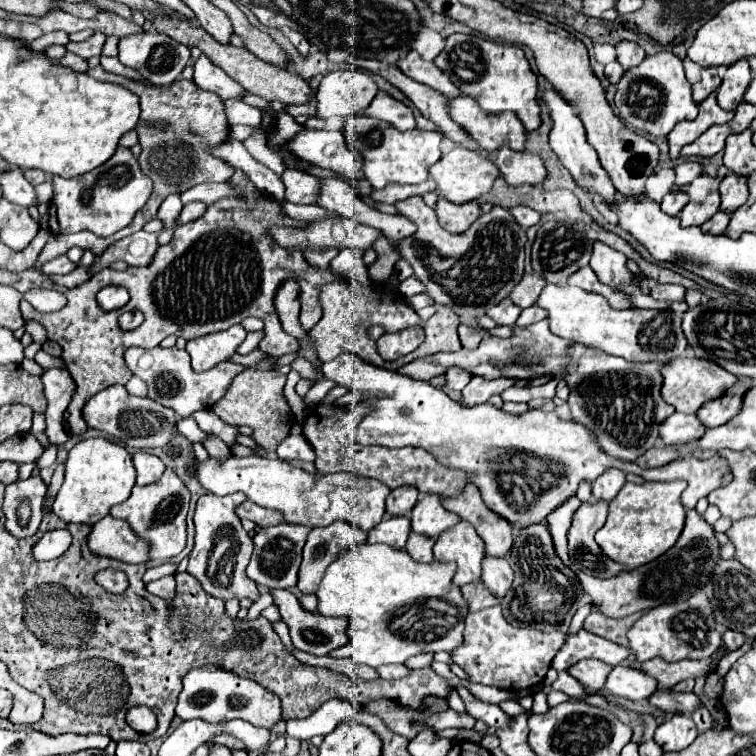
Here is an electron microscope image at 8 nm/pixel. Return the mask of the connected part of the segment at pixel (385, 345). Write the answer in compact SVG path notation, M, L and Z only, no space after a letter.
M413 325L403 331L397 331L397 333L385 333L377 341L377 351L385 361L395 361L395 359L415 351L423 343L423 339L425 339L423 327Z

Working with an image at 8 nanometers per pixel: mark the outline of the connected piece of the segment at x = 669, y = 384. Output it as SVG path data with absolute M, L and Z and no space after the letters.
M673 359L671 363L667 363L663 369L663 387L661 387L661 395L663 399L673 405L677 411L681 413L697 413L697 409L711 399L721 397L735 381L737 377L729 371L725 371L723 367L719 367L713 361L707 359Z

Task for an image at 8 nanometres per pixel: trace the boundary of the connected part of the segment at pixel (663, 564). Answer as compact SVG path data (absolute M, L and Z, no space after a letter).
M691 509L691 511L687 511L687 521L685 521L685 529L683 529L681 537L659 559L655 559L635 571L621 573L609 581L589 577L581 571L575 571L575 575L581 583L581 589L591 597L591 603L595 605L595 609L599 613L603 613L605 617L619 619L619 617L627 617L631 613L645 611L645 609L651 609L651 607L657 607L663 603L683 601L683 595L703 589L703 585L709 581L711 571L717 561L719 561L719 543L715 539L713 527L695 509Z

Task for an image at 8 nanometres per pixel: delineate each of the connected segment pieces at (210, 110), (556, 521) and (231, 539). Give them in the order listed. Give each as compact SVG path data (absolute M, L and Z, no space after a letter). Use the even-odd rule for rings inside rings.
M101 65L89 69L87 73L91 77L95 77L97 81L103 81L103 83L125 85L125 89L129 89L131 93L135 93L139 97L141 127L139 127L137 133L139 133L139 143L143 147L143 151L139 155L139 165L141 165L141 171L147 177L151 177L153 193L151 193L147 205L135 215L131 225L127 225L125 229L121 229L119 233L115 233L111 237L95 237L89 231L79 231L79 233L73 234L51 234L41 251L41 255L39 255L39 259L37 259L37 263L35 263L35 269L39 269L49 259L65 255L71 247L89 249L95 257L99 257L99 253L103 253L103 249L107 249L109 245L113 245L115 241L119 241L123 237L129 237L131 233L141 231L147 221L155 219L157 209L159 209L161 201L167 195L183 193L183 191L191 189L193 185L207 183L207 181L215 181L215 183L229 181L233 177L233 173L235 173L235 171L231 171L231 167L225 161L221 161L221 159L213 157L211 153L207 153L207 145L219 145L219 141L223 143L227 139L227 135L229 135L229 125L227 125L227 119L225 119L225 107L223 107L223 101L219 97L215 97L215 93L203 91L193 81L185 81L185 79L179 79L173 85L163 87L163 89L145 87L145 85L141 85L137 81L127 79L127 77L119 77L119 75L107 73L107 71L103 71ZM155 119L169 121L169 129L165 133L161 133L161 131L145 125L145 123L155 121Z
M571 497L569 501L565 501L559 509L555 509L549 517L547 517L547 527L551 529L551 537L553 537L553 545L555 545L555 553L559 553L561 561L571 567L575 571L575 567L571 565L569 553L567 553L567 529L571 527L575 509L579 509L581 501L577 497Z
M233 493L225 497L217 495L203 495L197 501L197 511L195 511L195 547L189 555L189 565L187 573L199 579L201 587L223 601L227 599L251 599L253 603L259 599L259 591L255 581L251 581L245 575L247 561L253 551L253 541L247 535L247 531L241 527L239 517L235 517L233 509L237 505L245 502L245 493Z

